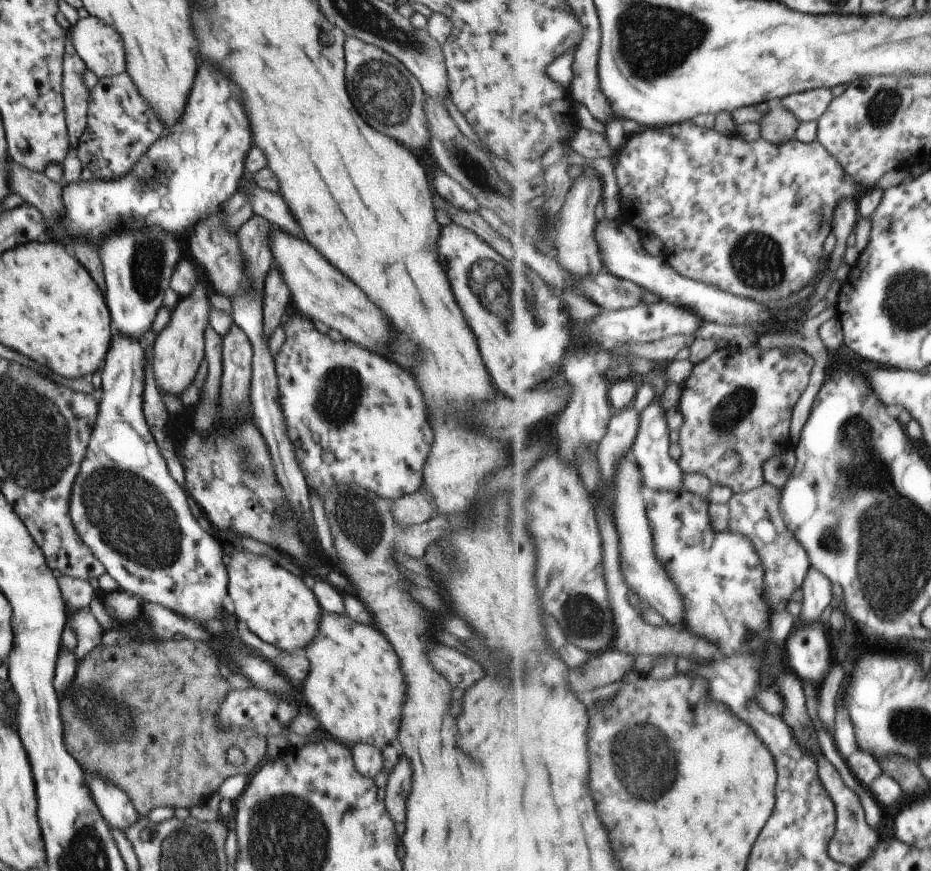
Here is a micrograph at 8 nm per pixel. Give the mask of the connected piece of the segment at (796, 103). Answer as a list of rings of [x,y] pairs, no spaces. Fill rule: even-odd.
[[[817,88],[811,92],[799,92],[789,98],[781,98],[778,104],[793,112],[800,123],[809,121],[819,121],[819,118],[827,112],[829,104],[833,102],[833,92],[829,88]]]

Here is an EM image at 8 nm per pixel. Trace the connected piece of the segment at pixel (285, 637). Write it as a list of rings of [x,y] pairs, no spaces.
[[[237,548],[239,552],[229,554],[230,562],[226,566],[228,582],[227,582],[227,599],[228,606],[233,614],[236,622],[246,626],[252,634],[255,634],[261,642],[265,642],[282,653],[293,653],[306,649],[313,638],[317,636],[317,628],[321,620],[321,608],[315,602],[313,592],[305,586],[306,580],[301,580],[299,576],[287,572],[276,562],[266,558],[265,556],[255,556],[241,548]]]

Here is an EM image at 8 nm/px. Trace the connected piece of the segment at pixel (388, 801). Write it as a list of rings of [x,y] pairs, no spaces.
[[[398,754],[401,760],[388,773],[387,785],[385,786],[384,808],[393,823],[403,822],[403,810],[405,810],[405,798],[409,790],[409,766],[407,760]]]

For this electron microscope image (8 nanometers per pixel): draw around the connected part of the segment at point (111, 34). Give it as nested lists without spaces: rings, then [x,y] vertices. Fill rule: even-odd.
[[[89,15],[70,28],[73,49],[97,79],[126,71],[123,42],[113,26]]]

